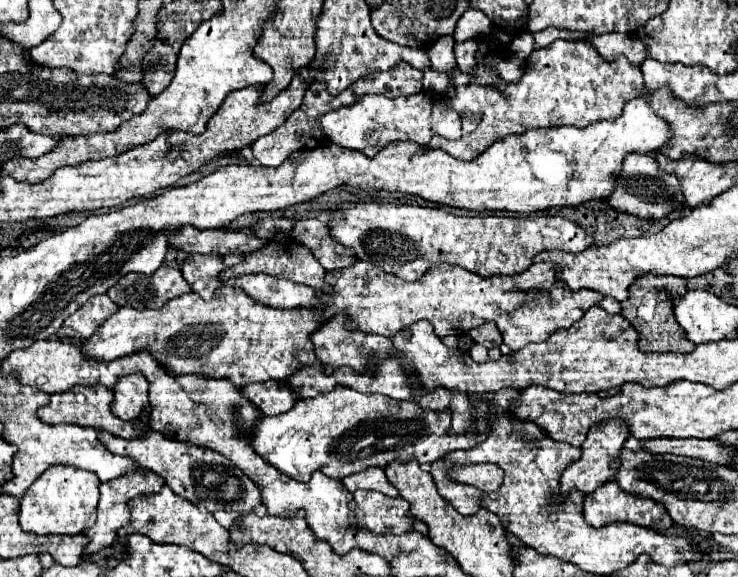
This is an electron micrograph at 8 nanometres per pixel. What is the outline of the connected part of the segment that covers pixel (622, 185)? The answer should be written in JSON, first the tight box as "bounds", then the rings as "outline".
{"bounds":[604,153,684,221],"outline":[[[630,153],[624,159],[620,177],[616,177],[614,191],[604,199],[606,205],[620,213],[630,213],[640,219],[654,219],[660,221],[662,217],[668,217],[672,211],[684,209],[684,193],[680,193],[680,181],[674,173],[664,173],[654,155],[638,155]]]}

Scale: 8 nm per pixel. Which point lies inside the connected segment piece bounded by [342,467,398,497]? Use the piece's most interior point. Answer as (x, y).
(374, 479)

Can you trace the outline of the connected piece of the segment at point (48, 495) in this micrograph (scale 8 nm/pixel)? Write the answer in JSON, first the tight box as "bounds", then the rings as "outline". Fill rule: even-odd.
{"bounds":[20,465,100,535],"outline":[[[54,465],[48,469],[20,499],[20,525],[36,535],[78,535],[96,521],[100,479],[92,471],[70,465]]]}

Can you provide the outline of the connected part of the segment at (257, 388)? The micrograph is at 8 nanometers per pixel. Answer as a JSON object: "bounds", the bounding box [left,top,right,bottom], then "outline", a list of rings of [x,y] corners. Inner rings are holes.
{"bounds":[242,381,294,415],"outline":[[[264,381],[252,383],[242,389],[242,393],[264,413],[264,415],[280,415],[292,409],[294,395],[286,387],[284,381]]]}

